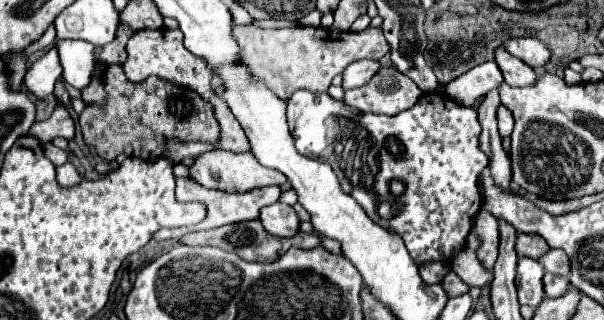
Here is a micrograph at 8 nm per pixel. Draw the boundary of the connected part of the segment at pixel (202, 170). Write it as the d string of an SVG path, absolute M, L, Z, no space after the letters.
M212 150L212 152L204 152L202 156L196 156L192 166L188 166L188 174L192 180L196 180L198 184L206 186L206 188L216 188L216 190L226 190L226 192L248 192L260 186L268 186L268 184L284 184L286 176L282 176L276 170L270 170L266 166L262 166L258 160L254 160L252 152L244 152L244 154L234 154L234 152L226 152L226 150Z

